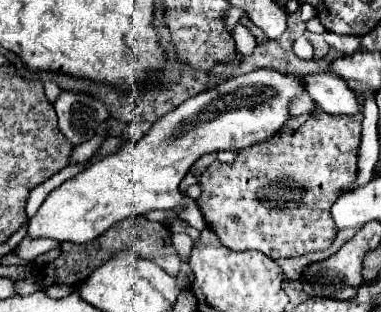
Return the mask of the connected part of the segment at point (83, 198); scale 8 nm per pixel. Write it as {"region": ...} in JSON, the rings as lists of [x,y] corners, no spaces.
{"region":[[[256,69],[246,75],[230,77],[186,99],[180,107],[160,117],[142,139],[130,141],[116,153],[86,165],[76,177],[54,189],[40,205],[38,213],[28,221],[28,235],[50,237],[60,243],[86,243],[102,235],[102,231],[110,229],[114,223],[152,209],[174,211],[182,221],[202,231],[206,221],[196,201],[186,201],[178,191],[192,163],[212,151],[240,151],[274,137],[284,121],[290,119],[288,103],[302,91],[300,77],[294,79],[274,69]]]}

